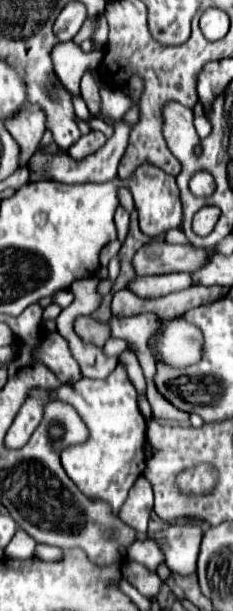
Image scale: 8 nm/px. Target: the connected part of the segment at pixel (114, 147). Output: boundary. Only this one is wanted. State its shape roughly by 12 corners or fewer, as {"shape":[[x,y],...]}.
{"shape":[[130,126],[94,154],[74,160],[66,152],[36,152],[36,176],[63,183],[106,182],[116,176]]}

